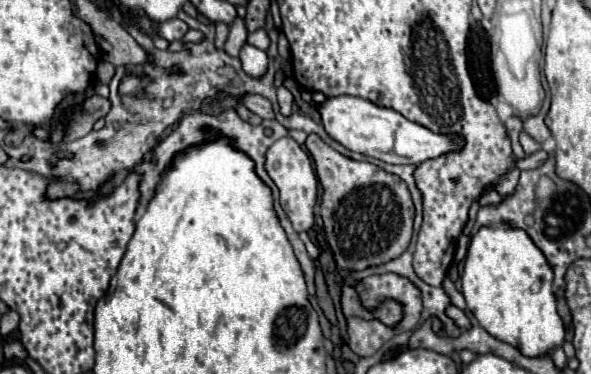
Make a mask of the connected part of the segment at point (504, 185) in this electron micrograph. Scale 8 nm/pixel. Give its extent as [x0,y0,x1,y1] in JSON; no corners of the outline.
[481,169,520,195]

